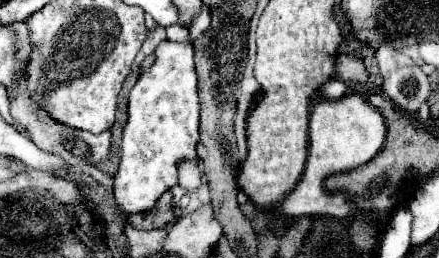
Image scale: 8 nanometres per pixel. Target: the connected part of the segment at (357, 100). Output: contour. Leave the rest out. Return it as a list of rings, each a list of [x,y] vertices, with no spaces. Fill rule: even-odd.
[[[359,94],[345,96],[341,100],[323,100],[319,102],[309,118],[309,152],[311,152],[311,162],[303,172],[303,178],[295,184],[295,188],[285,196],[281,202],[277,202],[271,210],[285,214],[285,216],[335,216],[335,218],[345,218],[353,212],[353,206],[349,204],[349,198],[345,192],[327,192],[323,182],[329,174],[345,172],[351,170],[353,166],[369,162],[379,148],[383,146],[385,140],[385,120],[377,110],[371,106],[365,106],[365,98]]]

